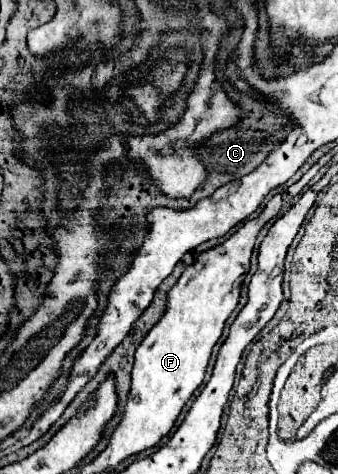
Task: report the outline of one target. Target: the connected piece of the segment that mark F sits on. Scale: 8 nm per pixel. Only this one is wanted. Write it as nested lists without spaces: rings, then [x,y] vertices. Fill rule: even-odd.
[[[287,192],[275,194],[257,218],[247,220],[223,244],[217,244],[215,248],[203,252],[195,264],[185,268],[177,284],[169,290],[167,310],[163,318],[149,330],[135,352],[133,384],[125,412],[109,440],[109,446],[127,448],[125,458],[135,452],[147,450],[147,446],[155,446],[163,436],[167,436],[183,406],[201,386],[213,346],[221,338],[227,318],[239,304],[241,286],[251,266],[255,240],[261,228],[279,214],[285,196]],[[201,260],[205,260],[205,266],[199,266]]]

